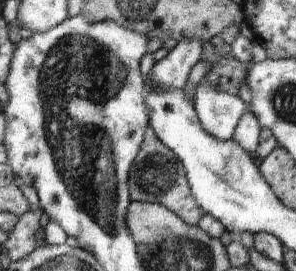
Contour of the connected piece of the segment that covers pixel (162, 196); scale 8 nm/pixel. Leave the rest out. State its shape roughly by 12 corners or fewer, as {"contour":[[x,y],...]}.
{"contour":[[150,126],[133,162],[133,201],[190,226],[204,216],[181,160]]}

